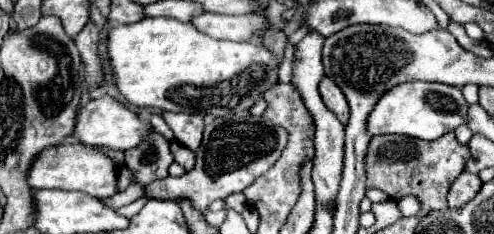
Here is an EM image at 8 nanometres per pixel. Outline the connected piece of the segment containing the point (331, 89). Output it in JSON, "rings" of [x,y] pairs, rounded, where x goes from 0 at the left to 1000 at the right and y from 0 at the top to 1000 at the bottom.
{"rings":[[[660,325],[652,333],[652,359],[648,359],[648,410],[652,410],[660,462],[668,462],[692,530],[704,530],[704,496],[709,496],[704,436],[700,436],[692,385]]]}

